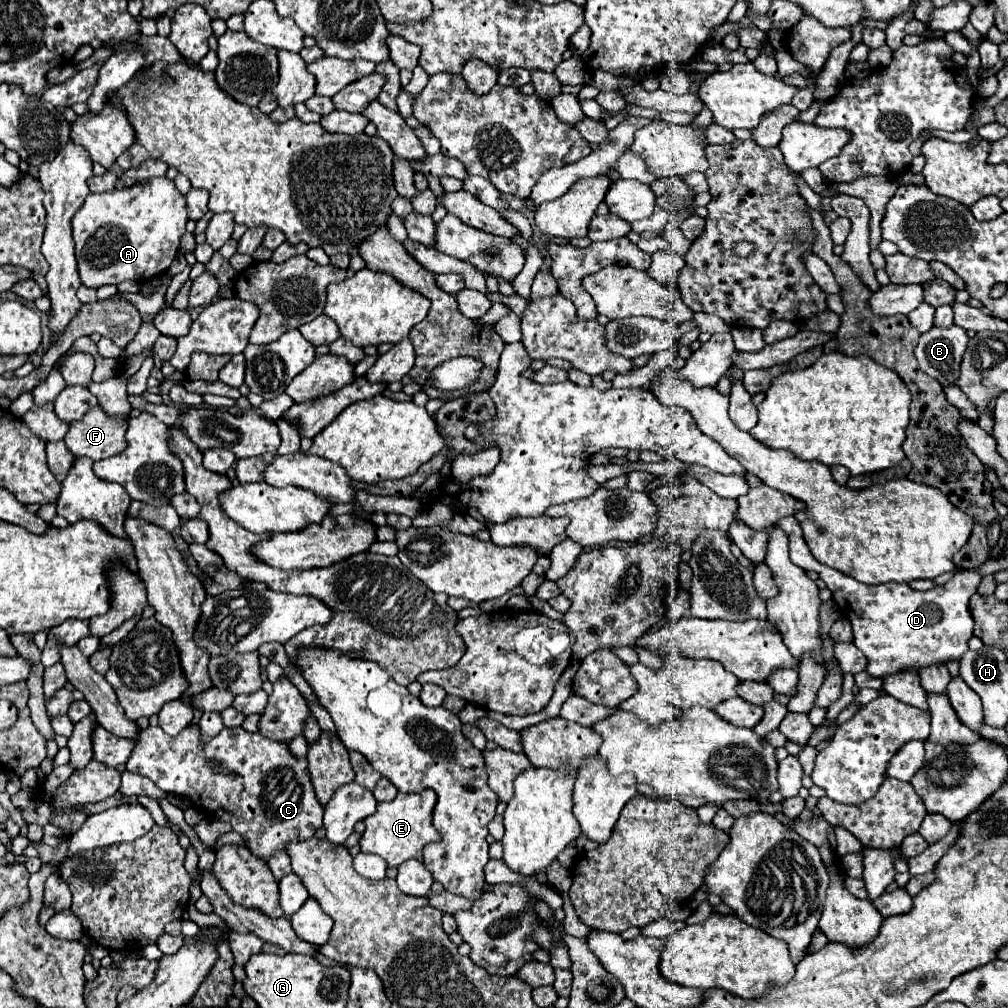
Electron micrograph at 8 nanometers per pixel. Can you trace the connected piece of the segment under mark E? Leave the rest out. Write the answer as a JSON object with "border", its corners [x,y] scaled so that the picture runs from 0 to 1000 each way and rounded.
{"border":[[[421,783],[419,787],[395,787],[391,795],[375,797],[373,807],[361,814],[363,822],[357,832],[357,842],[361,846],[381,850],[385,860],[395,860],[405,852],[419,854],[421,840],[437,832],[435,824],[429,818],[431,797],[433,797],[433,787],[429,783]]]}

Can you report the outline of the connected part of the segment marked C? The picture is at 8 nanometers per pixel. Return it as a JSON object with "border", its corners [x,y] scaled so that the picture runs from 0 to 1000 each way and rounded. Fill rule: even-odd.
{"border":[[[194,717],[175,731],[169,731],[159,721],[147,721],[139,725],[125,763],[151,773],[165,787],[187,791],[188,799],[202,811],[230,818],[230,824],[242,830],[242,838],[262,854],[284,844],[292,832],[310,832],[313,822],[319,820],[321,801],[310,785],[304,753],[292,751],[284,737],[268,735],[240,721],[222,721],[206,737],[200,735]],[[212,757],[224,765],[214,765]]]}

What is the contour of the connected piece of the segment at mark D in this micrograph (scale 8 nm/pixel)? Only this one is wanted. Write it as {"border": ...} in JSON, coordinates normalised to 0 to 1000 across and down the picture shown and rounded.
{"border":[[[778,513],[770,521],[776,523],[784,535],[786,559],[800,566],[810,566],[825,586],[825,594],[833,610],[843,614],[847,624],[847,640],[859,650],[859,668],[863,672],[877,674],[901,664],[915,666],[923,660],[938,660],[940,656],[952,656],[960,646],[960,634],[964,632],[966,622],[960,596],[974,574],[968,566],[950,566],[938,580],[923,586],[907,586],[901,578],[857,580],[843,570],[810,557],[802,547],[794,521],[788,513]]]}

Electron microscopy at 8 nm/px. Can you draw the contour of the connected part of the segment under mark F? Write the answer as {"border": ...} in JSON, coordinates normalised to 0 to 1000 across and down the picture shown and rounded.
{"border":[[[91,404],[79,418],[69,420],[63,434],[73,453],[99,457],[125,445],[125,418],[107,414],[99,404]]]}

